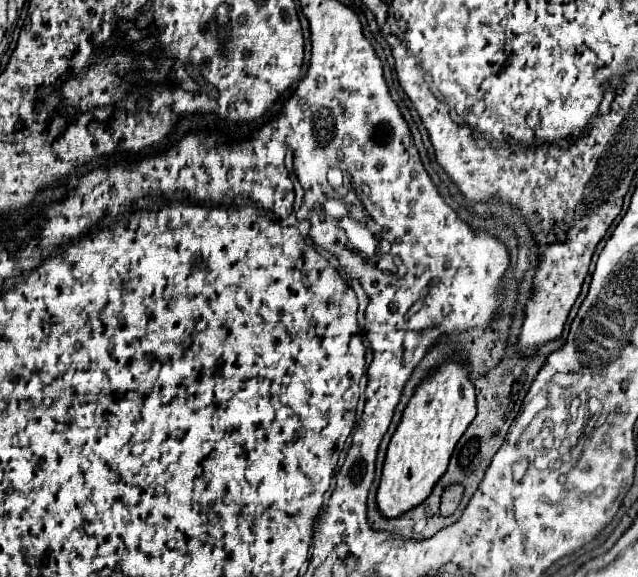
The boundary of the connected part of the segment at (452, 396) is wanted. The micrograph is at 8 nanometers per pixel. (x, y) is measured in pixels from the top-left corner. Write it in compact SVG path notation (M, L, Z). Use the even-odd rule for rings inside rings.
M463 357L439 365L411 397L403 419L389 443L381 483L377 489L377 507L383 517L399 517L421 505L435 483L447 471L451 453L475 417L475 389L469 381L469 367Z

